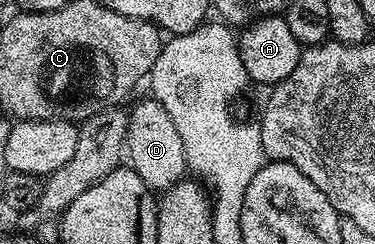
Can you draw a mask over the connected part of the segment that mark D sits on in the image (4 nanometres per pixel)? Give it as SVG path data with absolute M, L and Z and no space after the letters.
M147 95L144 101L136 103L129 109L127 118L127 144L130 168L141 175L141 179L152 191L166 191L178 181L184 180L189 166L185 147L181 147L181 135L177 135L177 127L173 127L173 119L169 119L169 111L161 107L154 96Z

